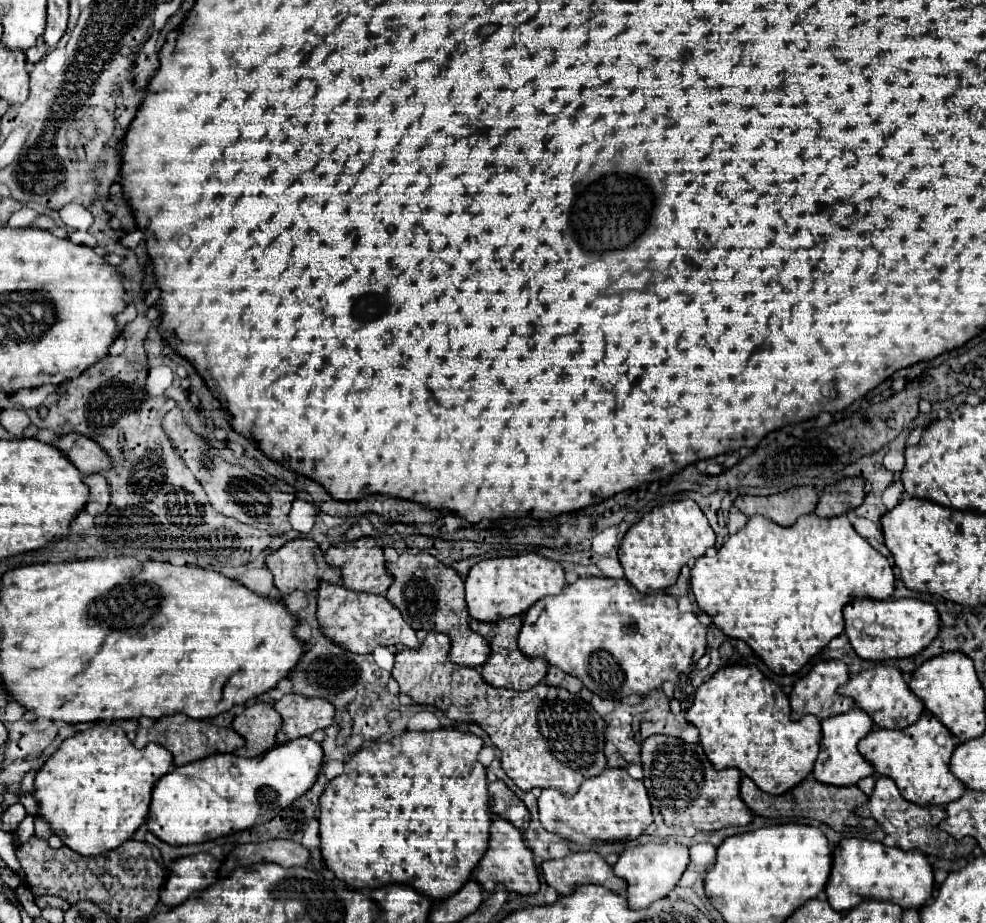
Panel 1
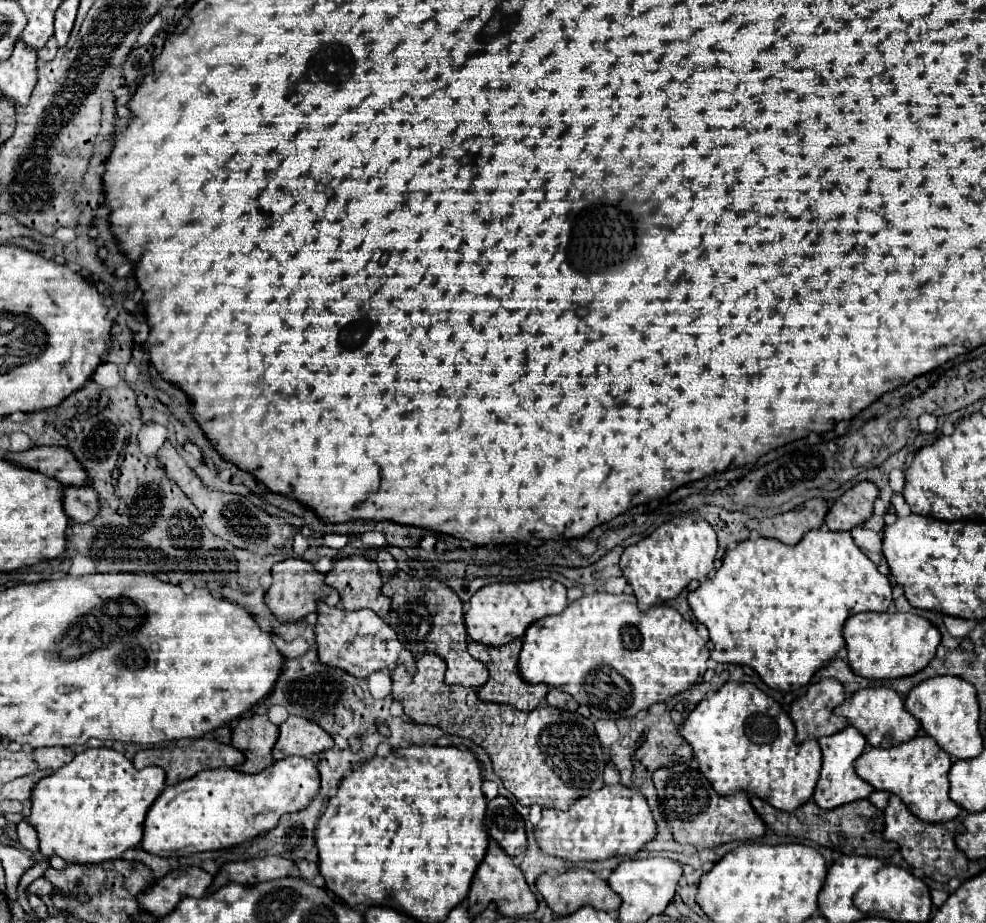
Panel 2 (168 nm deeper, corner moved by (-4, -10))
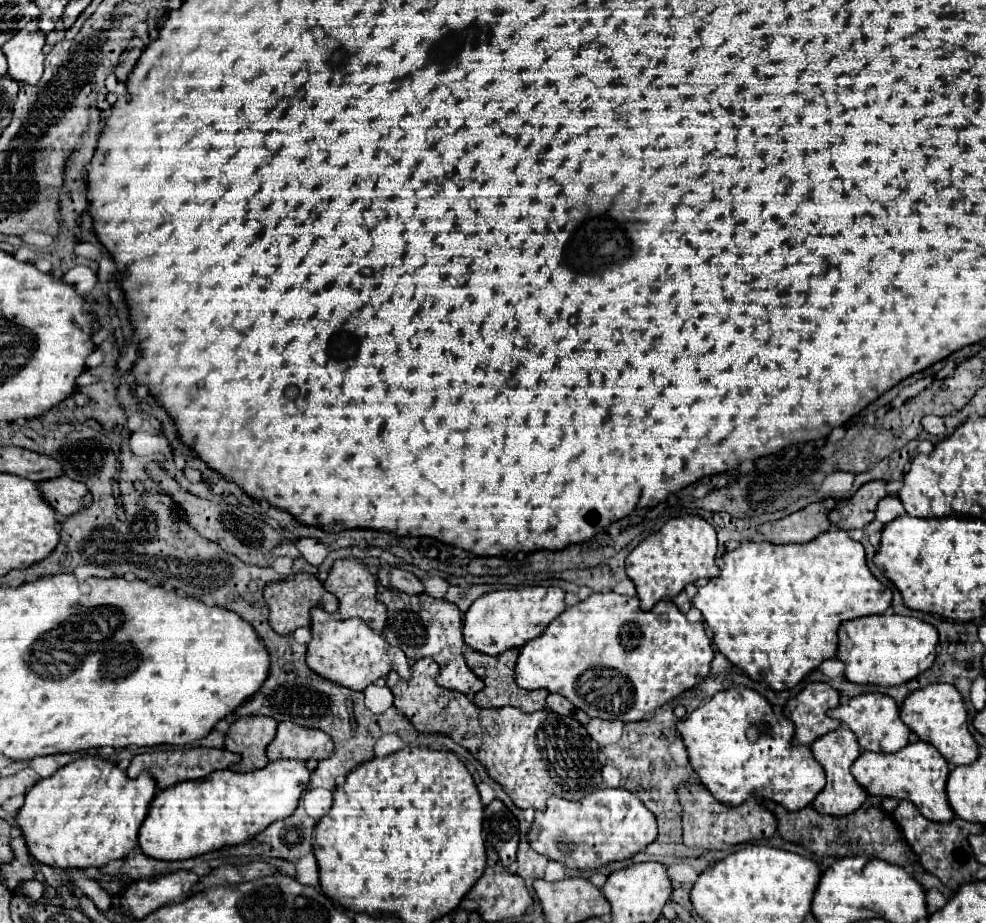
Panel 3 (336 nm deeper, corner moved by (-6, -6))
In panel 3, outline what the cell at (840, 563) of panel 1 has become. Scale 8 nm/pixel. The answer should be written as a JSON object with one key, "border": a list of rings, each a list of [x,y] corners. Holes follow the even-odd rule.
{"border":[[[828,530],[808,544],[778,546],[770,542],[742,542],[734,552],[726,552],[722,560],[724,568],[720,576],[700,586],[692,604],[712,628],[716,648],[752,680],[766,682],[772,690],[794,688],[808,672],[824,660],[834,658],[838,648],[836,630],[844,620],[884,614],[892,602],[892,592],[868,570],[864,546],[844,530]]]}

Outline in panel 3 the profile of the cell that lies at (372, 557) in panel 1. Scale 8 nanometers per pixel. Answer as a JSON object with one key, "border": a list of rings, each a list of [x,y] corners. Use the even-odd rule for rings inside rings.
{"border":[[[336,560],[324,582],[324,588],[338,598],[338,602],[340,602],[338,618],[340,620],[360,618],[374,632],[382,632],[382,628],[386,624],[386,606],[376,600],[376,576],[372,576],[364,564],[358,564],[356,560]]]}

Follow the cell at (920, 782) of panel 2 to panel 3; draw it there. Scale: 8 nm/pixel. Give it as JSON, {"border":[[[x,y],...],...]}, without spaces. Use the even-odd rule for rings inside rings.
{"border":[[[928,742],[908,744],[894,754],[862,752],[858,760],[852,764],[852,774],[856,782],[870,796],[908,800],[920,810],[920,814],[924,814],[924,818],[932,822],[950,822],[954,818],[954,812],[946,802],[948,772],[950,772],[948,762],[944,762],[942,754]]]}

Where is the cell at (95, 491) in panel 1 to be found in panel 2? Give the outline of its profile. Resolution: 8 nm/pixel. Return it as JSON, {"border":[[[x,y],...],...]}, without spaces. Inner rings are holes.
{"border":[[[66,486],[64,510],[74,522],[90,522],[100,510],[98,492],[92,486]]]}

